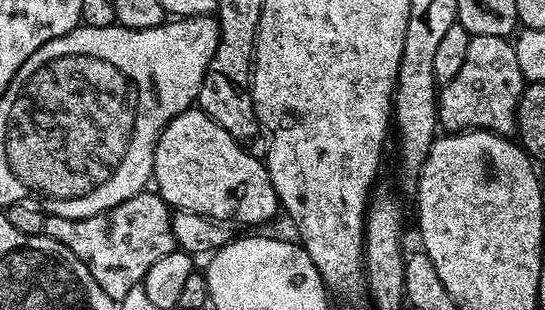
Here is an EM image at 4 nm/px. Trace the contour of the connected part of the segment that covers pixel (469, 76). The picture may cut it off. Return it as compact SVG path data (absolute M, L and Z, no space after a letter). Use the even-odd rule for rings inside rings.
M478 35L472 37L466 50L466 61L454 79L442 85L438 93L436 115L441 130L448 133L462 133L473 129L483 129L490 133L512 135L516 132L516 108L526 82L518 67L515 44L509 38L498 35Z

